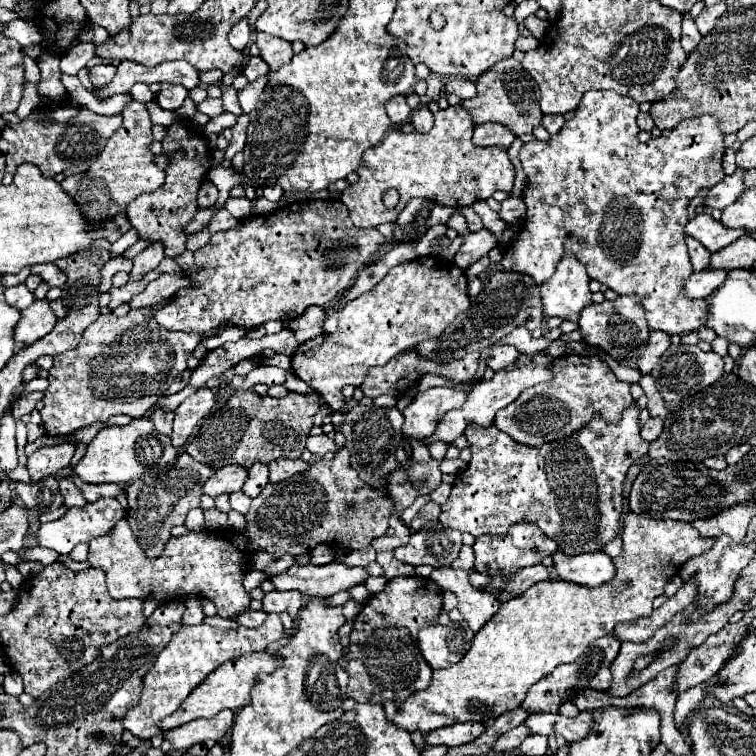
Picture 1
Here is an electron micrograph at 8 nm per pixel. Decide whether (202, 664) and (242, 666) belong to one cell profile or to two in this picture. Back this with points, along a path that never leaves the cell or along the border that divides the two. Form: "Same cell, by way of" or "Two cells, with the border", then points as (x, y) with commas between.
Two cells, with the border (164, 731), (161, 726), (163, 719), (172, 716), (183, 704), (183, 701), (186, 701), (187, 697), (221, 665), (247, 653), (266, 652)

